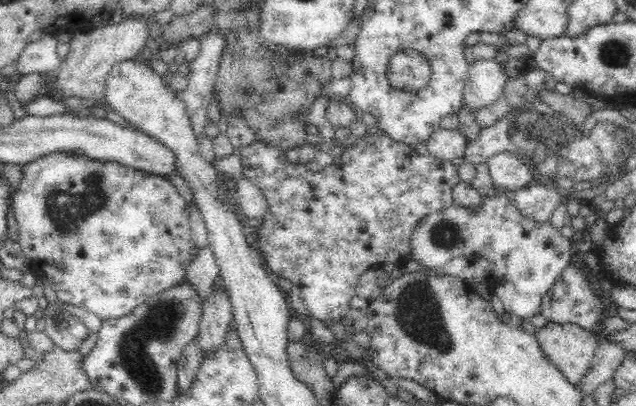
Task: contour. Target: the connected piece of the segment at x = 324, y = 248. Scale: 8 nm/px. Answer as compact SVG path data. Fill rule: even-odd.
M388 134L383 136L366 136L365 138L358 139L352 146L352 149L348 152L342 153L339 159L335 159L331 167L320 169L314 175L306 175L304 181L300 181L298 185L298 191L294 189L294 181L292 177L288 177L288 164L290 163L285 155L283 149L270 146L264 142L252 141L240 148L240 163L242 164L242 178L246 178L252 185L255 185L260 189L264 199L266 199L267 209L263 217L261 217L260 225L256 228L257 234L256 248L260 251L262 261L266 266L266 269L272 274L274 280L279 278L288 279L291 281L291 288L286 292L286 298L288 299L289 307L293 314L307 323L310 319L318 319L320 323L328 326L328 323L342 322L342 319L349 315L352 297L356 295L356 285L360 275L366 271L372 265L377 263L384 264L386 262L396 262L396 264L404 263L411 259L409 239L412 228L426 215L428 212L439 210L440 208L450 205L451 191L454 185L460 183L458 178L458 172L451 162L442 162L442 160L436 160L436 157L432 157L429 153L424 157L420 157L420 154L415 152L416 146L404 145L396 143Z

